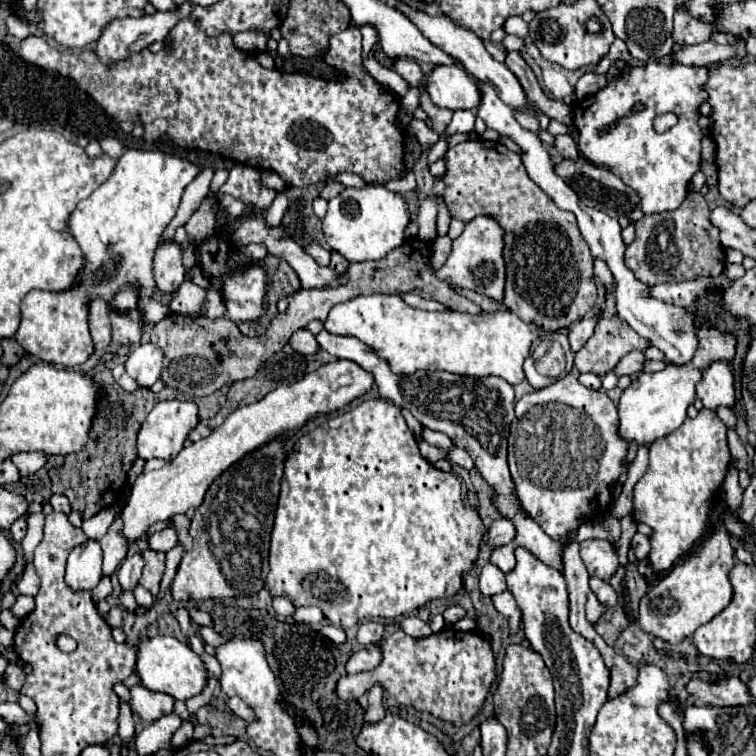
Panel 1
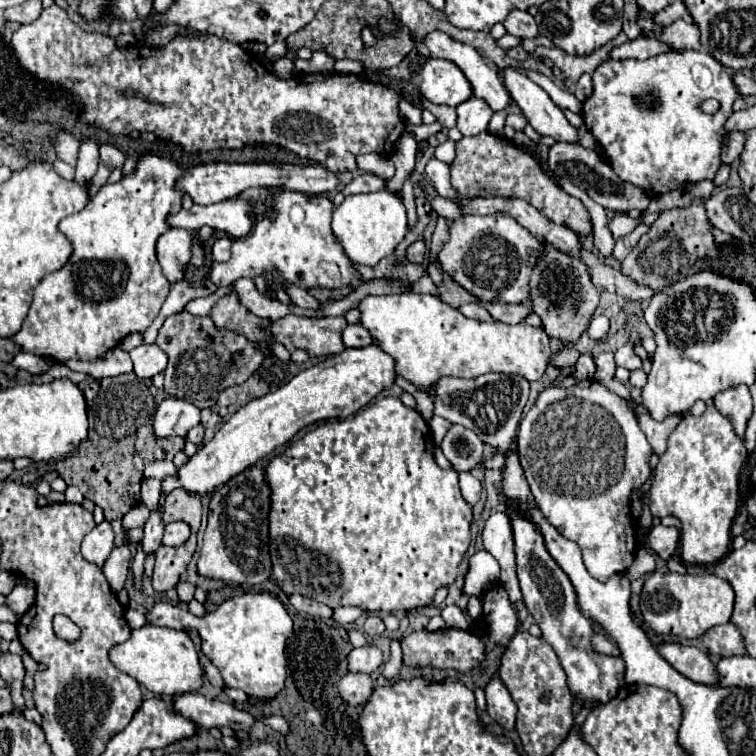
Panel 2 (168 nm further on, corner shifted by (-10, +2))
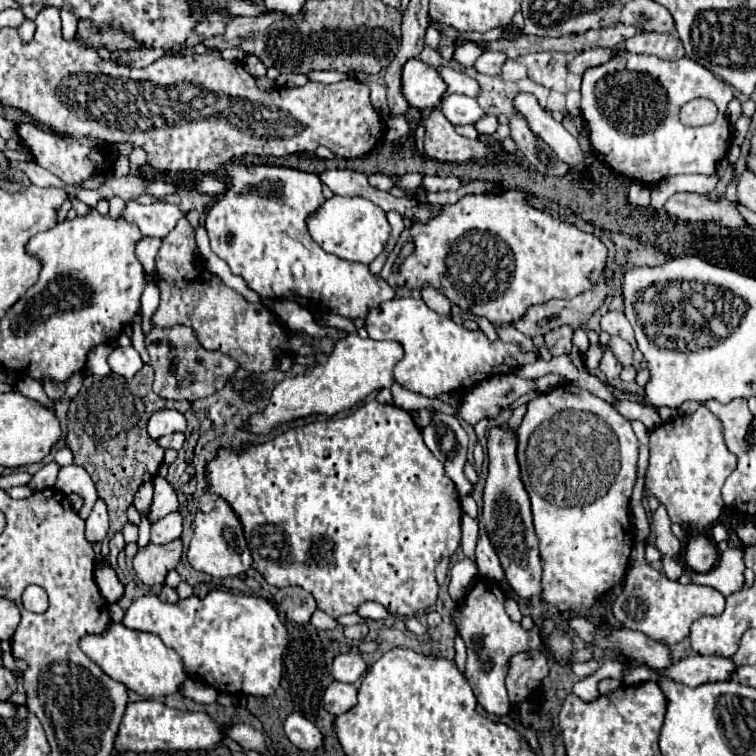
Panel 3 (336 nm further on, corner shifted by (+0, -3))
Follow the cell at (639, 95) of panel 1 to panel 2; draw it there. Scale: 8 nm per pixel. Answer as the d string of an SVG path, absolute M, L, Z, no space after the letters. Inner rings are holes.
M684 50L684 52L664 52L664 54L658 54L658 56L652 56L648 60L604 60L592 74L592 84L594 84L594 92L584 100L584 108L582 108L582 118L584 118L584 124L590 126L594 138L600 142L600 146L604 148L604 152L608 154L610 158L610 164L612 164L612 170L624 180L624 182L630 182L638 188L642 188L644 192L648 194L664 194L664 192L670 192L670 190L676 190L676 188L682 188L682 186L688 186L688 184L694 184L698 180L704 180L704 178L714 178L714 174L718 172L720 168L720 148L722 148L722 140L726 136L726 130L724 130L724 122L732 116L732 104L734 100L738 98L738 90L734 86L734 80L730 76L730 72L720 64L716 62L712 56L708 56L706 52L696 52L696 50ZM706 98L716 98L720 100L720 110L716 114L704 114L700 110L700 104L706 100Z

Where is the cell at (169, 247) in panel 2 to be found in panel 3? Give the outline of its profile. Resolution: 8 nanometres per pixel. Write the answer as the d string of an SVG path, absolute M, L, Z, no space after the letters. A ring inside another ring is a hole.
M144 237L136 245L136 257L142 263L146 275L150 275L150 277L154 277L154 259L156 259L156 253L160 249L160 243L162 241L158 237Z

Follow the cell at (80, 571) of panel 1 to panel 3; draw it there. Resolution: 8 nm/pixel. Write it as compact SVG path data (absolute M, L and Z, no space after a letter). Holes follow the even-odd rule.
M96 501L90 517L86 519L86 539L90 543L102 543L108 533L108 511L104 501Z

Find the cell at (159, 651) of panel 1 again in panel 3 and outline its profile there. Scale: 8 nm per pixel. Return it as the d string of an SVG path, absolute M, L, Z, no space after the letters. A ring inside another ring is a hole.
M112 623L104 635L88 635L80 641L80 649L114 681L124 683L128 689L136 691L144 699L166 697L180 689L188 673L182 665L182 657L174 649L166 647L162 639L154 633L132 631L122 623Z

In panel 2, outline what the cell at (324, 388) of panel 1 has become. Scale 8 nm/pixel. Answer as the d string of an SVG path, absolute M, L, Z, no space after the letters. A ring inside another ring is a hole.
M378 344L366 348L346 348L342 354L328 356L320 364L298 372L288 384L280 386L262 398L256 398L242 406L210 442L202 446L188 462L178 470L178 478L166 478L162 492L170 494L182 486L188 492L204 494L216 486L228 482L244 468L268 456L276 446L286 444L298 430L328 418L346 418L364 408L380 392L392 388L396 380L394 358Z

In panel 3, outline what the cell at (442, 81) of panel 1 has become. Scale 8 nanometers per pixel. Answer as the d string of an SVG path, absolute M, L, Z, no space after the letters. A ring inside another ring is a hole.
M410 59L402 71L402 93L410 107L430 109L438 107L446 95L448 85L442 81L440 73L422 63L420 59Z

